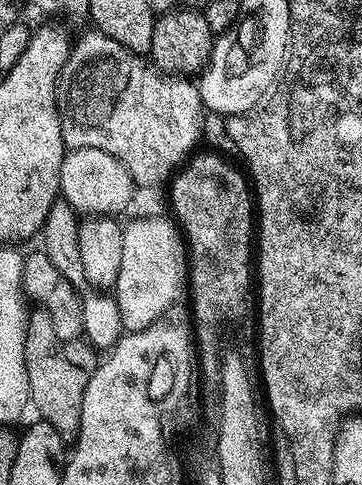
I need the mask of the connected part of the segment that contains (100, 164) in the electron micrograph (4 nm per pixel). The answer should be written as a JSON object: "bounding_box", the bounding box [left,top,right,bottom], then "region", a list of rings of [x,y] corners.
{"bounding_box":[58,148,135,217],"region":[[[72,148],[62,159],[58,187],[61,199],[70,203],[75,212],[83,217],[117,217],[118,212],[125,213],[135,189],[135,182],[126,167],[112,154],[104,154],[104,150]]]}

